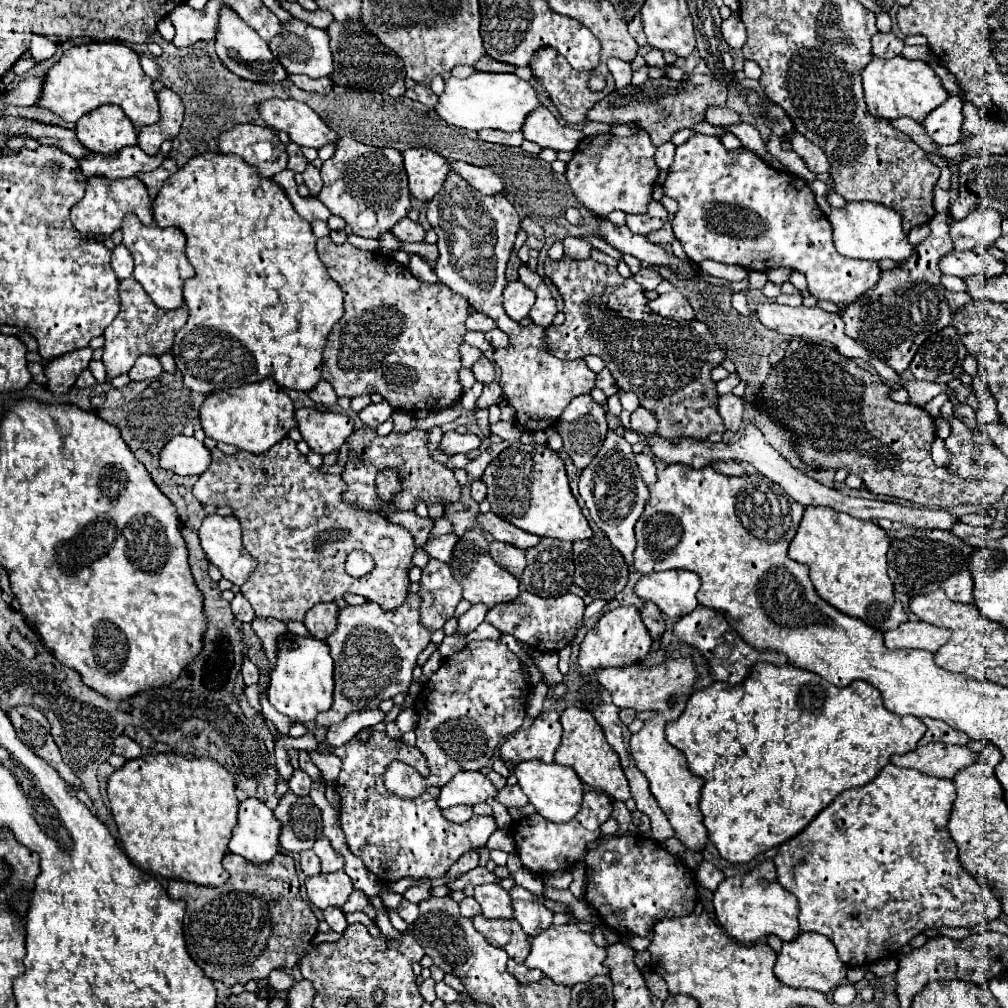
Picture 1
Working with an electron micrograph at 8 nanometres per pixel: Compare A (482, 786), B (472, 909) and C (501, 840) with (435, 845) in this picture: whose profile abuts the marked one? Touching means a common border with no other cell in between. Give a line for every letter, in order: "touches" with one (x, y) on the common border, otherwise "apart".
A: touches (436, 800)
B: apart
C: touches (489, 837)

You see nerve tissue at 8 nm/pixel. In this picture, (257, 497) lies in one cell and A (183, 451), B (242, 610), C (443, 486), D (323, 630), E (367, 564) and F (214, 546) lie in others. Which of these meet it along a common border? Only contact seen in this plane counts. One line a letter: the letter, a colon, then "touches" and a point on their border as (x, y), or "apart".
A: touches (209, 463)
B: touches (248, 601)
C: touches (348, 501)
D: touches (314, 605)
E: touches (360, 550)
F: touches (245, 549)

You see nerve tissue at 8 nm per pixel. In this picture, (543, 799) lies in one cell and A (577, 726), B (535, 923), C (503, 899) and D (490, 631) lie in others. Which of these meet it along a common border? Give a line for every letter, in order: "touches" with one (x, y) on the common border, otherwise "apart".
A: touches (569, 767)
B: apart
C: apart
D: apart

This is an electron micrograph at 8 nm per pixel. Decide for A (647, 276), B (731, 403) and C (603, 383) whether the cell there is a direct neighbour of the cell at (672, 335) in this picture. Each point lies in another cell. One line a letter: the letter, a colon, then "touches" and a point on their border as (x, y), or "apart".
A: touches (637, 283)
B: touches (719, 414)
C: touches (613, 377)

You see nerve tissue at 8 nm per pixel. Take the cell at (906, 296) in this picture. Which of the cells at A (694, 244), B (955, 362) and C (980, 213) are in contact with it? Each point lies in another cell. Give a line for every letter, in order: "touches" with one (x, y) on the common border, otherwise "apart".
A: touches (865, 292)
B: touches (924, 341)
C: touches (950, 235)

